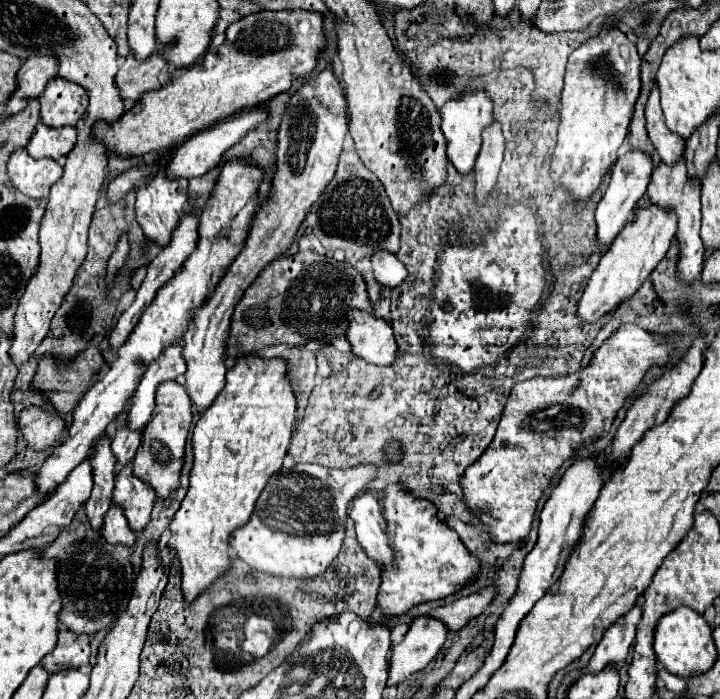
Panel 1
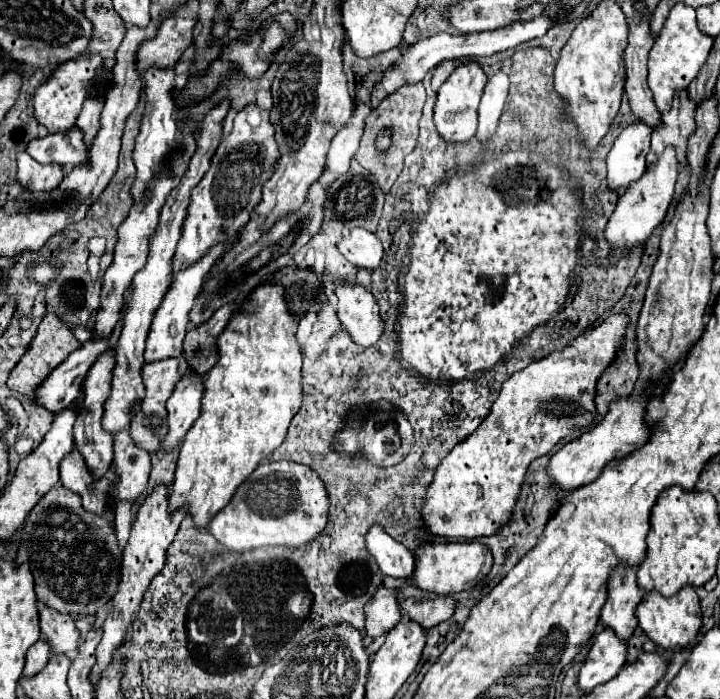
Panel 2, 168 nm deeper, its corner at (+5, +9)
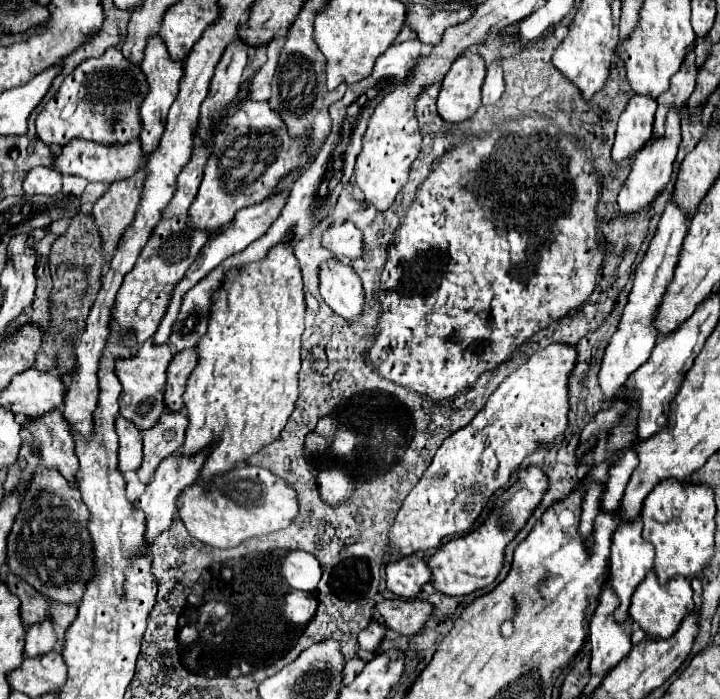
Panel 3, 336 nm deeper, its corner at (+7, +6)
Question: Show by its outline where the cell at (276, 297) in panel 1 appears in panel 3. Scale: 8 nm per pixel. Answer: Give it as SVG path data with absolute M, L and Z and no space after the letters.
M196 348L192 350L182 350L174 356L174 360L168 366L168 382L166 382L166 392L164 392L164 404L170 412L180 412L184 408L182 394L186 390L186 382L190 372L198 364L198 354Z

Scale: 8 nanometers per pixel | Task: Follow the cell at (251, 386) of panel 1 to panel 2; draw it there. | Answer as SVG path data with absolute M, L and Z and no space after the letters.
M264 283L254 289L250 295L250 305L240 309L228 323L228 327L218 337L218 363L206 373L204 379L204 397L200 407L200 417L194 421L194 427L186 433L186 439L180 445L176 477L170 489L170 513L176 513L180 507L188 507L198 529L208 529L210 519L226 503L230 503L234 491L248 479L248 475L268 459L284 441L290 419L298 413L302 403L302 353L296 343L296 325L298 321L288 313L284 303L284 287L276 283Z

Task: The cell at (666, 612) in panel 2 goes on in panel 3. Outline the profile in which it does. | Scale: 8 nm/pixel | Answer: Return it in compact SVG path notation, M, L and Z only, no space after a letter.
M650 570L648 578L636 588L636 594L632 596L632 606L628 608L628 614L646 634L650 634L654 638L670 638L678 630L682 618L692 608L694 608L694 600L692 600L690 580L672 578L672 582L668 582L668 586L664 586L658 582L656 574L652 574L652 570Z

